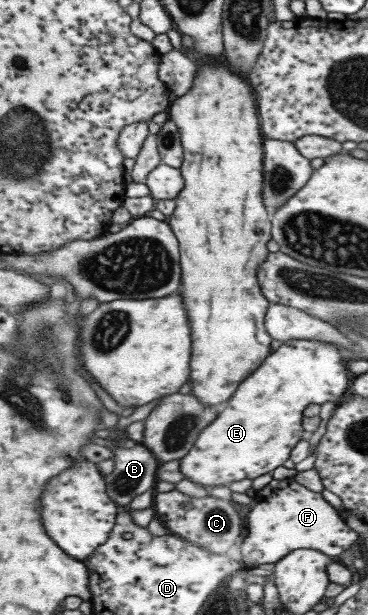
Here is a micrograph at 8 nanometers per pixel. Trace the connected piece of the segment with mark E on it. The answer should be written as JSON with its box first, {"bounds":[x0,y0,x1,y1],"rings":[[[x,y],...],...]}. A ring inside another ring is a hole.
{"bounds":[178,339,348,486],"rings":[[[287,339],[275,351],[271,351],[262,363],[246,378],[243,379],[223,404],[226,405],[220,413],[196,436],[194,444],[184,457],[178,461],[178,471],[184,479],[202,485],[226,486],[231,482],[272,473],[276,467],[282,466],[289,459],[291,449],[298,440],[306,435],[301,429],[302,410],[315,403],[320,405],[325,401],[336,402],[348,392],[347,360],[342,358],[335,346],[326,342],[309,339]]]}

